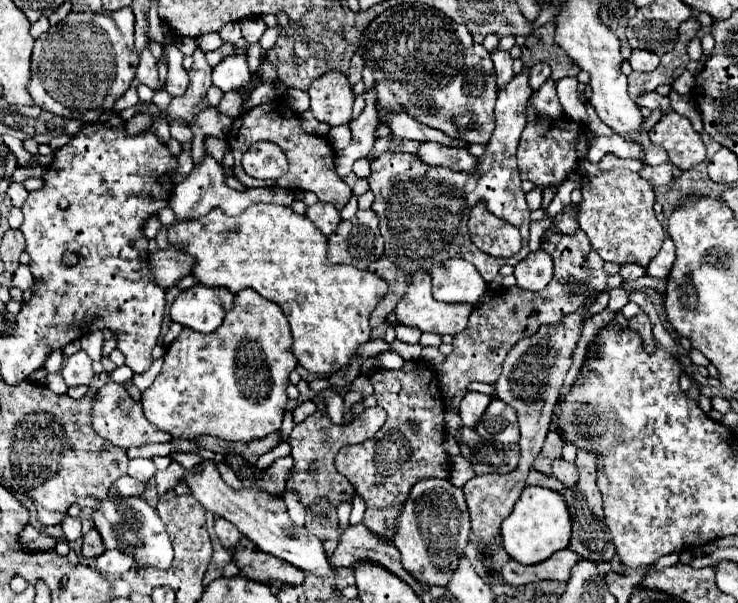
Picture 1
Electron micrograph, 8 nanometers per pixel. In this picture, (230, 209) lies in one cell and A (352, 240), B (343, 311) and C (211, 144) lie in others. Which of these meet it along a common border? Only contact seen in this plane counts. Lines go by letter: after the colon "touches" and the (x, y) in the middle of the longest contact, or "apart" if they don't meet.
A: apart
B: touches (233, 215)
C: touches (213, 157)

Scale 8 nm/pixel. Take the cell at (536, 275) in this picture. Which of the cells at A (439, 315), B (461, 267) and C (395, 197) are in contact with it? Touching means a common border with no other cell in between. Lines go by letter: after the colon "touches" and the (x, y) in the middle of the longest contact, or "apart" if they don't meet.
A: apart
B: apart
C: touches (522, 259)

